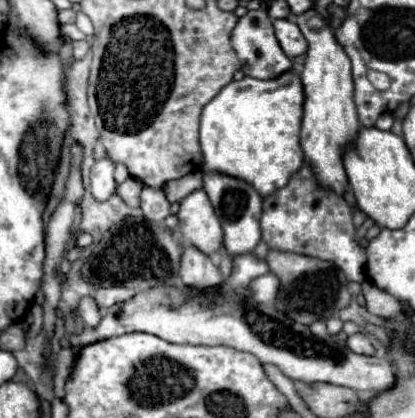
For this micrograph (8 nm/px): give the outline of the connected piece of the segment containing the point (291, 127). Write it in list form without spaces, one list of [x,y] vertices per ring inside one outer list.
[[[286,70],[272,80],[244,76],[238,82],[230,82],[202,110],[202,170],[216,168],[216,172],[240,176],[242,180],[252,184],[260,192],[260,196],[268,196],[274,190],[282,188],[304,166],[300,148],[302,104],[304,86],[296,70]]]

